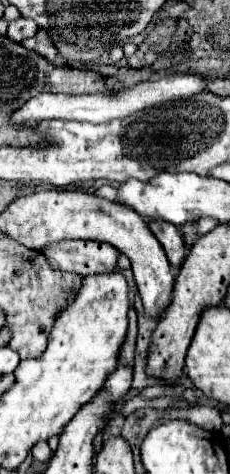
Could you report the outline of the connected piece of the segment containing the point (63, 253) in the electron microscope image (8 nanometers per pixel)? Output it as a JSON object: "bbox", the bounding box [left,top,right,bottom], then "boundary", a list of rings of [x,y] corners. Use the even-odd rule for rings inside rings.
{"bbox":[43,240,119,276],"boundary":[[[65,240],[43,250],[49,264],[57,270],[77,272],[79,276],[109,274],[115,270],[119,250],[111,244],[91,240]]]}

